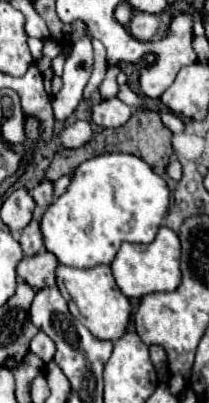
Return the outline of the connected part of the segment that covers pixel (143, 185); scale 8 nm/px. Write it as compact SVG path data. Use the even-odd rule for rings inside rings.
M102 154L92 160L86 160L78 166L72 176L68 190L56 198L42 216L42 234L46 250L50 250L60 264L88 270L100 264L112 264L122 242L140 242L150 244L156 238L160 222L168 212L170 190L158 174L138 156L132 154Z

